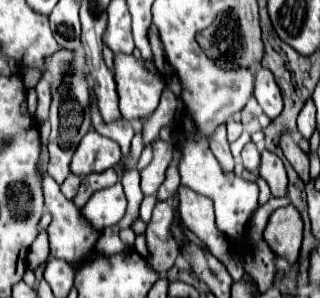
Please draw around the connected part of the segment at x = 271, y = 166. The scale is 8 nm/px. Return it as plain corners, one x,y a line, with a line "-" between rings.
263,151
259,171
261,171
261,177
269,183
273,197
285,197
287,195
287,173
285,173
283,161
277,155

